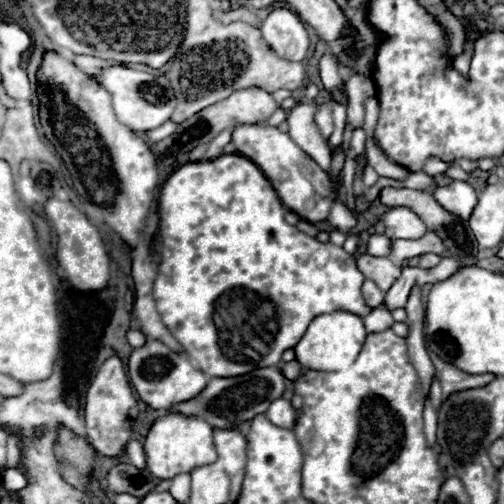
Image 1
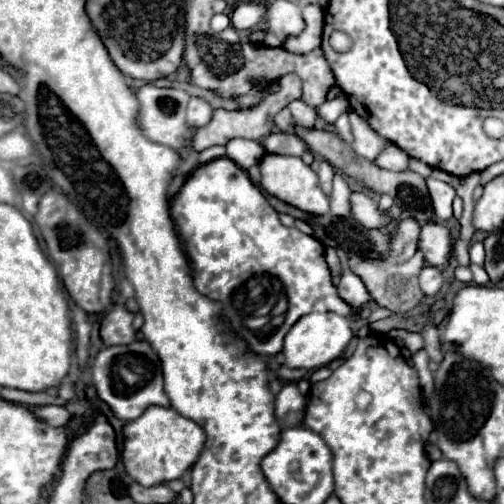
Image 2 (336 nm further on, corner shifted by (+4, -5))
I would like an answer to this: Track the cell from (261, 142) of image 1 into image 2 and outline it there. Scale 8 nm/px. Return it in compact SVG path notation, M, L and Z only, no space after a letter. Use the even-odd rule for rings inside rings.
M266 155L260 161L262 181L260 187L268 193L278 197L280 201L298 207L300 211L306 211L310 215L326 215L328 213L328 197L320 189L318 175L300 159L300 157L280 157L280 155Z

